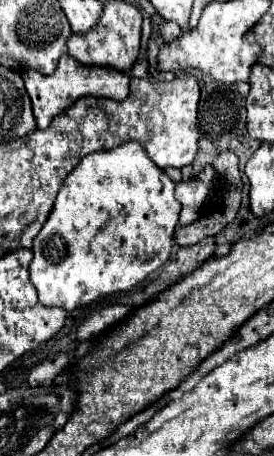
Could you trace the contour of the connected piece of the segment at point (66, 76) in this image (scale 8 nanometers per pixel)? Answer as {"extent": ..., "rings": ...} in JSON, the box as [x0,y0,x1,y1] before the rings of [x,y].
{"extent":[22,55,130,129],"rings":[[[62,55],[60,57],[58,69],[52,75],[34,73],[30,69],[30,71],[22,73],[22,79],[24,79],[24,87],[26,87],[26,91],[30,95],[30,101],[32,101],[32,109],[34,109],[34,117],[36,117],[38,129],[46,129],[50,125],[50,121],[58,113],[62,113],[68,105],[72,105],[80,97],[92,95],[92,97],[106,97],[106,99],[122,101],[130,93],[130,77],[126,73],[120,73],[120,71],[110,69],[110,67],[82,65],[70,55]]]}

